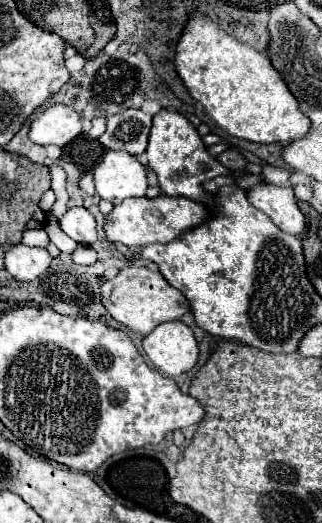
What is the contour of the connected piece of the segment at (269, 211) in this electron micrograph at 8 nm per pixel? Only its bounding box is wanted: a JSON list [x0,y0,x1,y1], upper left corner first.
[247,181,305,237]

